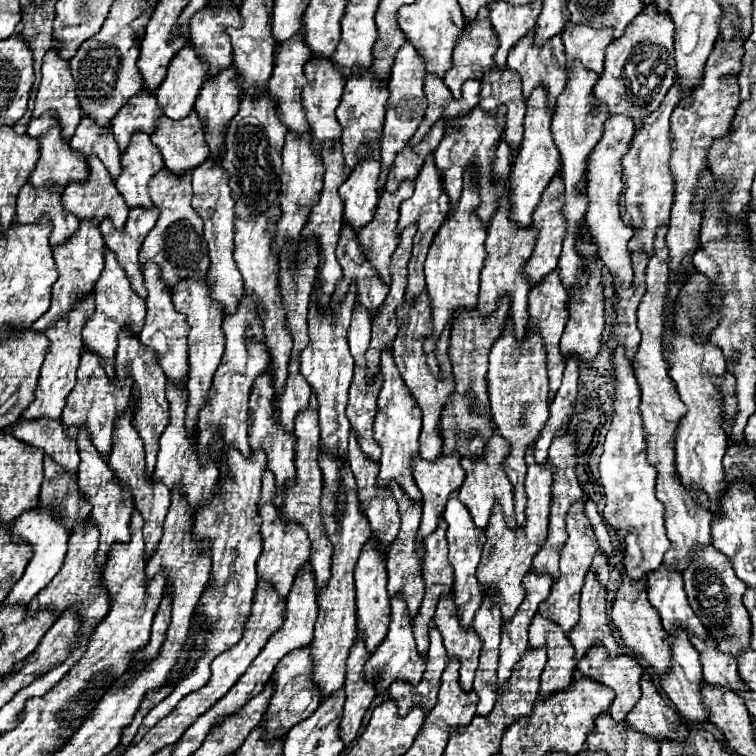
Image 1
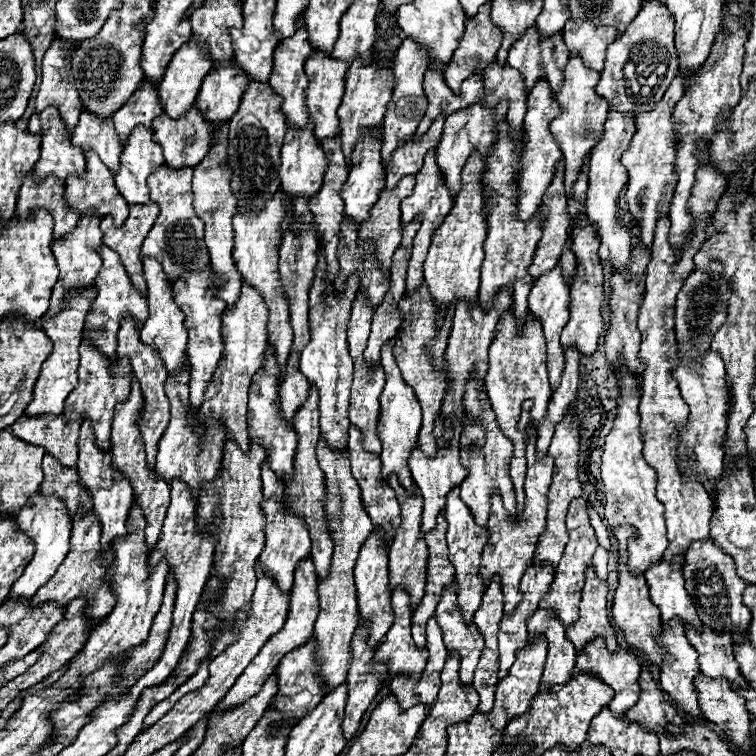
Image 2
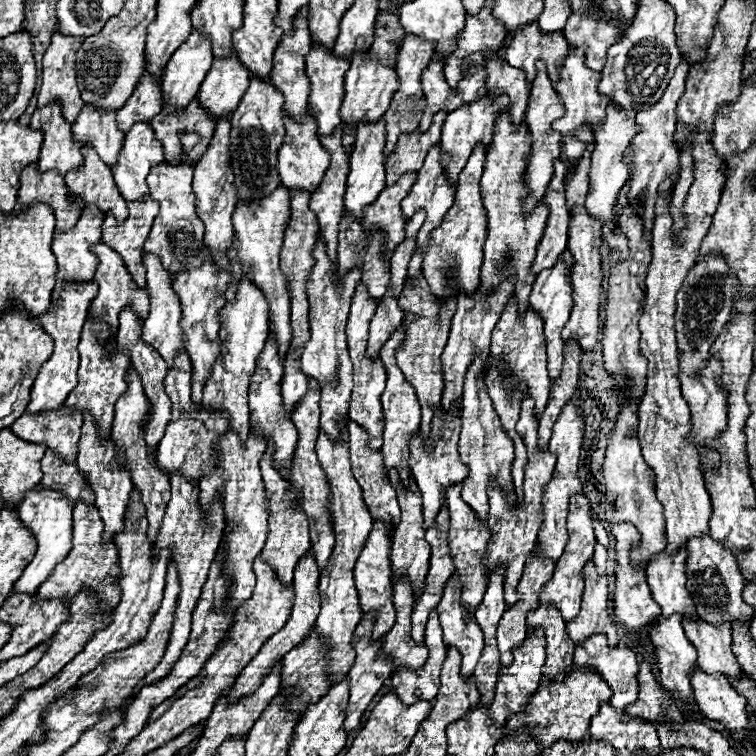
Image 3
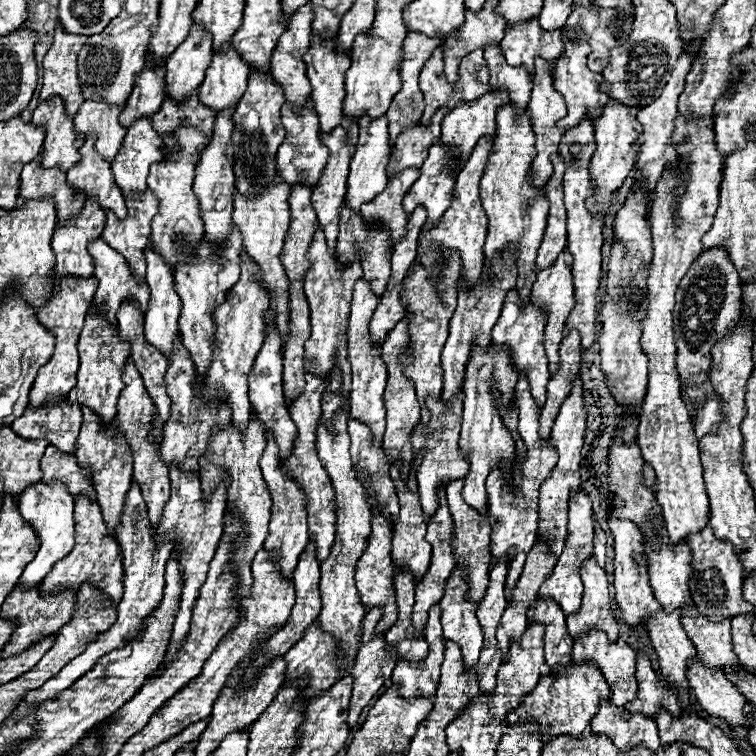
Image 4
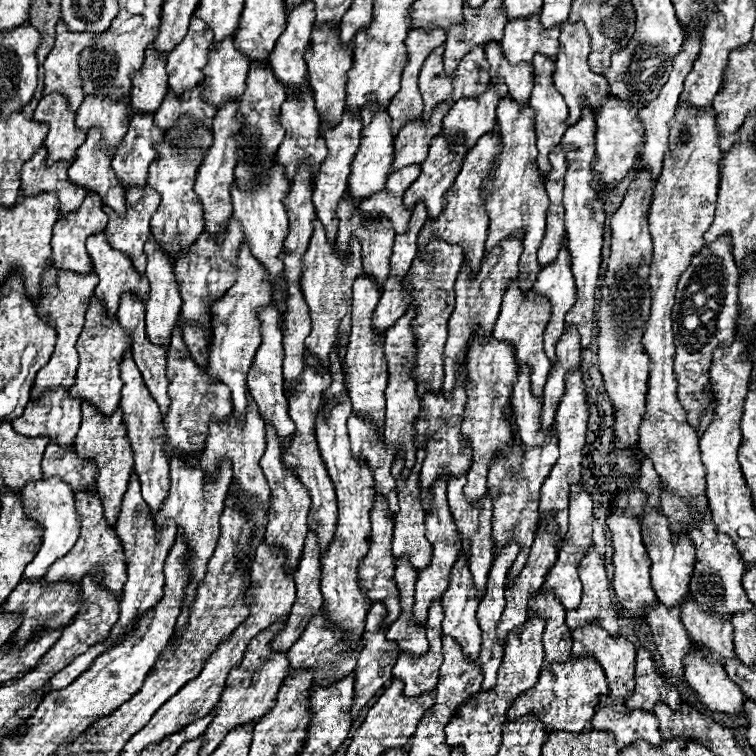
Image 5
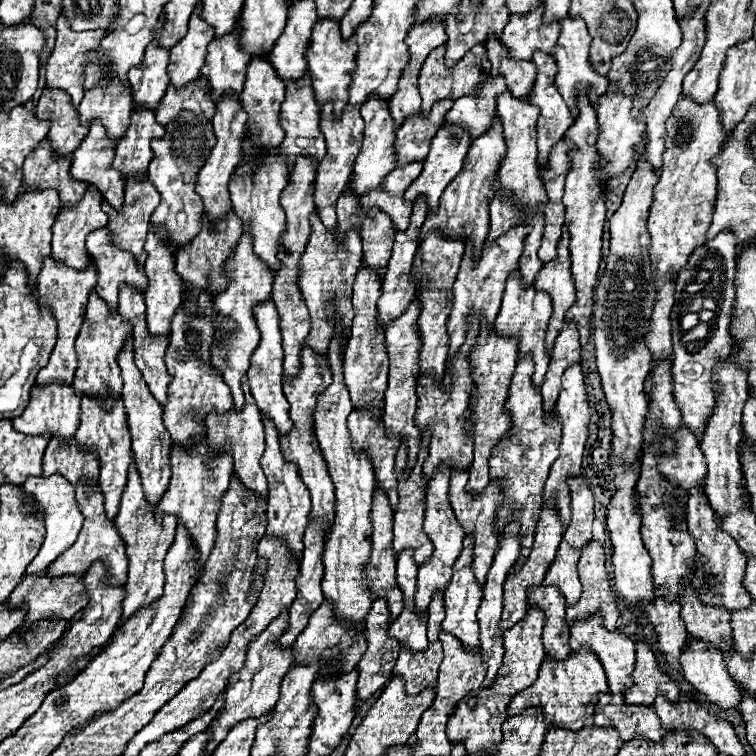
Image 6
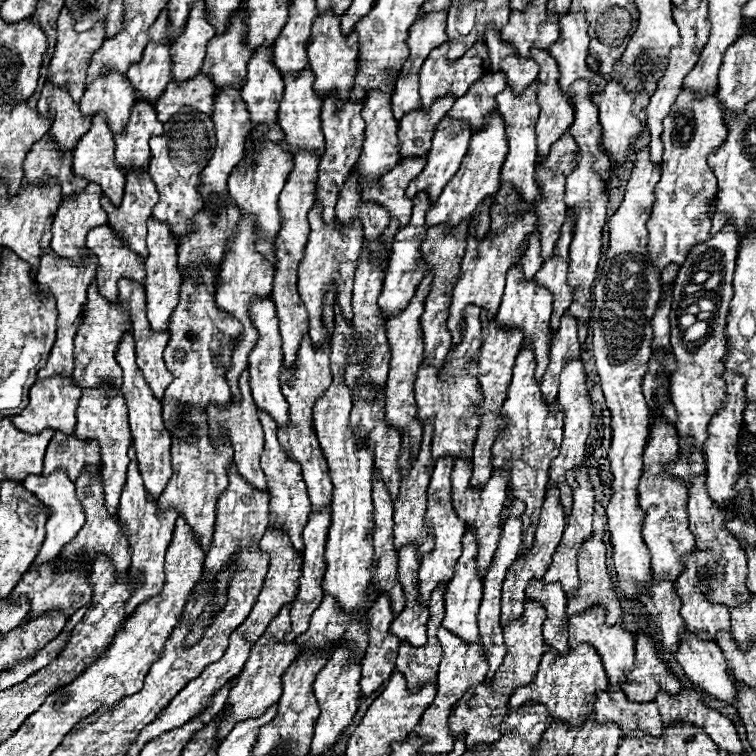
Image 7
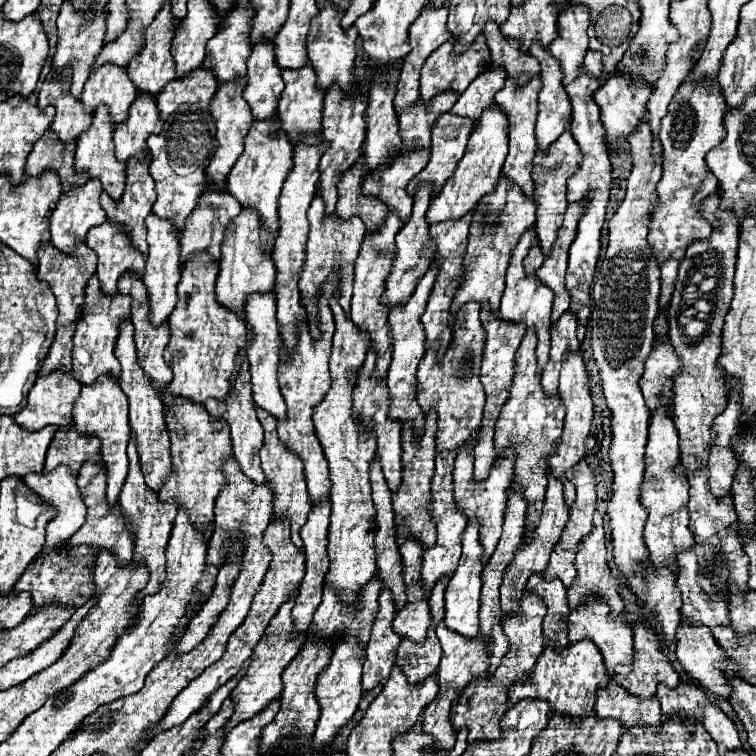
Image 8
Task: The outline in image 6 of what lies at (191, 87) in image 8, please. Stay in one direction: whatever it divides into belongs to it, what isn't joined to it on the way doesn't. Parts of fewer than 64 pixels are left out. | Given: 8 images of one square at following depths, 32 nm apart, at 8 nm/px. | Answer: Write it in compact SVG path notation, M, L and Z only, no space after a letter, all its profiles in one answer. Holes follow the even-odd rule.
M200 76L198 80L182 86L182 88L172 88L172 84L168 86L164 98L160 100L158 108L156 108L156 120L166 126L170 124L180 110L188 108L200 116L214 116L214 102L208 96L210 94L210 84L204 76Z

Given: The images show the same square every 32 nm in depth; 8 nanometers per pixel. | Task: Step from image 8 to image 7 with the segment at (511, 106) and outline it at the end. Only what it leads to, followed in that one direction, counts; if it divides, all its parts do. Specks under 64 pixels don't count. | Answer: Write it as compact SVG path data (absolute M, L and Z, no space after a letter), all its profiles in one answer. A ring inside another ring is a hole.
M534 80L522 94L514 94L512 86L506 86L500 94L496 94L498 110L506 120L506 138L508 138L508 156L502 166L502 182L514 184L518 188L520 196L528 202L536 202L540 198L540 188L534 180L534 160L536 160L536 118L538 118L538 104L536 104L536 86L538 80Z

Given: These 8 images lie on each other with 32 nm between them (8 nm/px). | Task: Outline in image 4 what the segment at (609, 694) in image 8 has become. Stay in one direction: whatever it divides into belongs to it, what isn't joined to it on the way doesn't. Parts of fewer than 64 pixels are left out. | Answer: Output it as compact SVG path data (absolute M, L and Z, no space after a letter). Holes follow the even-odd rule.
M602 700L596 716L590 722L594 734L606 734L612 738L620 754L628 752L632 744L644 742L654 752L660 750L660 738L656 720L640 712L628 712L624 706L612 704L612 700Z

